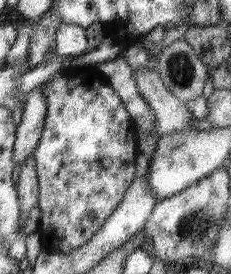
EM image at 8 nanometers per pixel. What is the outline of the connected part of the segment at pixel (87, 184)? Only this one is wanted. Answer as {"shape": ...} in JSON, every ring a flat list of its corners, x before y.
{"shape":[[78,65,68,72,55,75,43,88,46,96,45,130,35,152,40,183,41,210,37,232,49,250,69,254,85,246,112,217,125,194,136,181,137,142,135,120,130,115,119,93,110,85,110,79,97,66]]}

